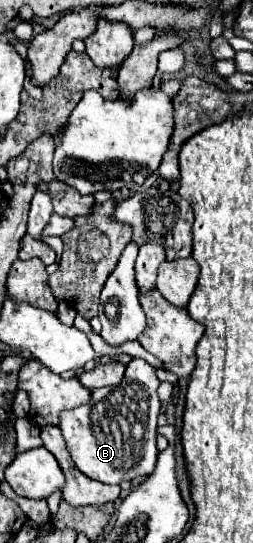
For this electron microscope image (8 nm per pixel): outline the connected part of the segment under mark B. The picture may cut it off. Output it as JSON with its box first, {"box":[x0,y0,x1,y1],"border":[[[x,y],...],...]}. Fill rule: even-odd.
{"box":[58,359,160,485],"border":[[[132,359],[126,365],[124,379],[114,387],[92,391],[88,405],[80,405],[60,413],[58,427],[70,451],[74,465],[90,479],[118,485],[124,479],[136,479],[154,471],[156,449],[156,419],[160,413],[158,377],[144,359]]]}

